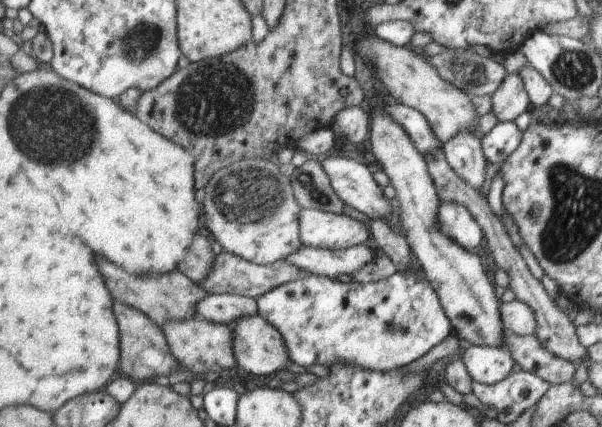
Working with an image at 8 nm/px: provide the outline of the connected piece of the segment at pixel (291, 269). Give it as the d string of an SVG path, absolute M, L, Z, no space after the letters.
M223 250L223 252L217 256L209 278L204 283L199 283L202 287L205 287L207 292L211 295L238 294L256 299L257 297L263 296L271 289L288 284L289 281L300 278L300 276L303 275L300 268L293 266L293 263L285 260L268 265L257 265L227 250Z

